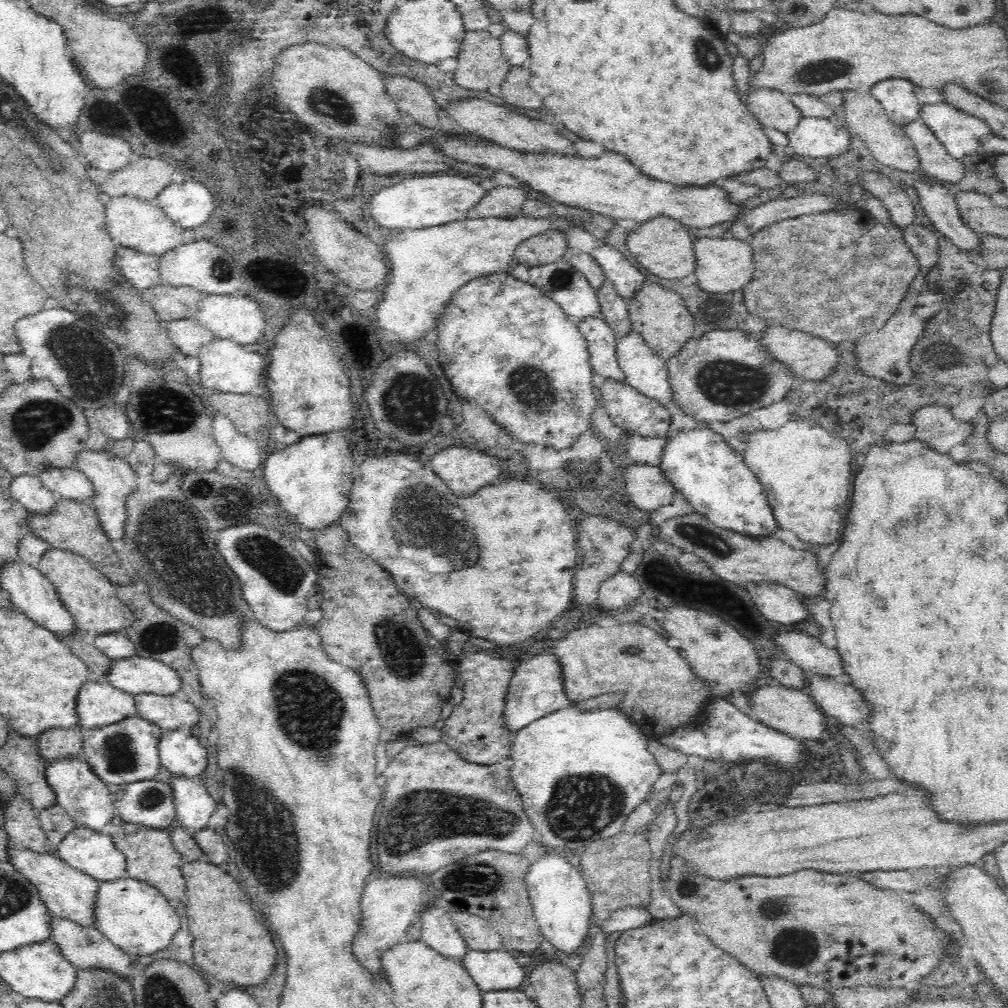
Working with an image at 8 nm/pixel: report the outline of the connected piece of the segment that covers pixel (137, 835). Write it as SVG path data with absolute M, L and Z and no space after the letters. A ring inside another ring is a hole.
M125 823L118 833L112 835L116 848L126 857L128 876L147 882L160 889L161 893L171 902L185 901L187 884L185 883L182 866L186 860L176 850L169 832L163 829L151 829L143 825Z

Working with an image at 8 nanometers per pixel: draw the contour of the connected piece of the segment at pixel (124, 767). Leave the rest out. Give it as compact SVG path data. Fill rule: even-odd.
M138 715L129 716L114 724L82 729L81 758L105 783L110 782L110 784L122 786L130 782L152 780L158 772L164 772L158 750L158 744L164 731L160 725Z

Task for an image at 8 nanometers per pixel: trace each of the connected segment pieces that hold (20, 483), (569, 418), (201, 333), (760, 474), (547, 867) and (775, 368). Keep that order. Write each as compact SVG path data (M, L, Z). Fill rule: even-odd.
M22 475L12 480L12 496L27 512L33 514L52 514L59 498L36 476Z
M500 271L491 275L481 276L474 280L469 280L462 288L459 288L444 307L444 312L440 315L438 328L438 352L440 352L440 364L446 376L446 380L452 384L454 393L460 398L475 400L482 405L482 409L492 415L492 419L498 421L504 428L508 428L514 438L524 441L524 443L554 444L556 448L563 449L571 447L579 434L588 430L590 415L594 407L600 402L597 391L590 383L592 370L589 361L587 340L577 327L576 320L564 312L564 309L546 296L538 287L529 282L518 280L515 276Z
M195 318L167 321L167 335L185 356L197 356L200 348L216 338L212 331Z
M797 417L790 418L778 429L760 428L748 434L742 455L763 486L774 518L778 520L777 526L794 530L800 539L814 545L832 544L838 540L842 526L824 526L824 522L826 518L830 522L838 518L834 524L844 520L840 508L848 502L852 474L848 441Z
M546 851L529 867L525 885L530 895L534 916L543 936L566 956L581 954L586 938L592 933L592 893L586 879L576 870L573 860L560 858Z
M714 329L704 333L700 338L691 338L684 343L680 352L671 356L665 362L668 371L671 400L680 407L680 410L693 416L699 422L714 423L749 414L750 410L769 406L785 399L796 378L791 372L775 362L762 349L759 339L749 336L741 330Z

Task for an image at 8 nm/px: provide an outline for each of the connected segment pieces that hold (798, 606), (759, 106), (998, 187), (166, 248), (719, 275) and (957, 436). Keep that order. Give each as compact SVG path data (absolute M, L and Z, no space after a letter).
M778 582L755 585L754 604L768 620L780 624L798 624L809 618L809 606L804 604L803 597L794 589Z
M751 87L742 100L748 113L753 114L767 130L776 129L787 135L788 132L792 132L796 128L795 124L802 118L800 111L792 103L792 96L772 88Z
M972 153L965 156L961 161L964 163L964 178L958 184L940 183L951 188L954 192L978 191L982 194L991 195L1002 191L1003 186L1000 177L996 173L996 155L994 153Z
M122 196L122 198L112 198L106 204L106 216L108 216L108 230L112 230L112 238L116 238L122 246L128 248L136 248L138 252L143 254L160 257L161 255L174 250L176 246L184 245L184 228L174 224L164 212L162 208L138 200L138 198L130 198L130 196Z
M702 237L693 239L693 251L696 257L693 275L697 280L697 287L709 292L732 292L741 289L753 273L751 245L741 239Z
M931 404L916 409L910 418L915 426L913 438L925 442L938 454L947 452L957 444L962 444L973 431L970 421L954 418L948 408Z

